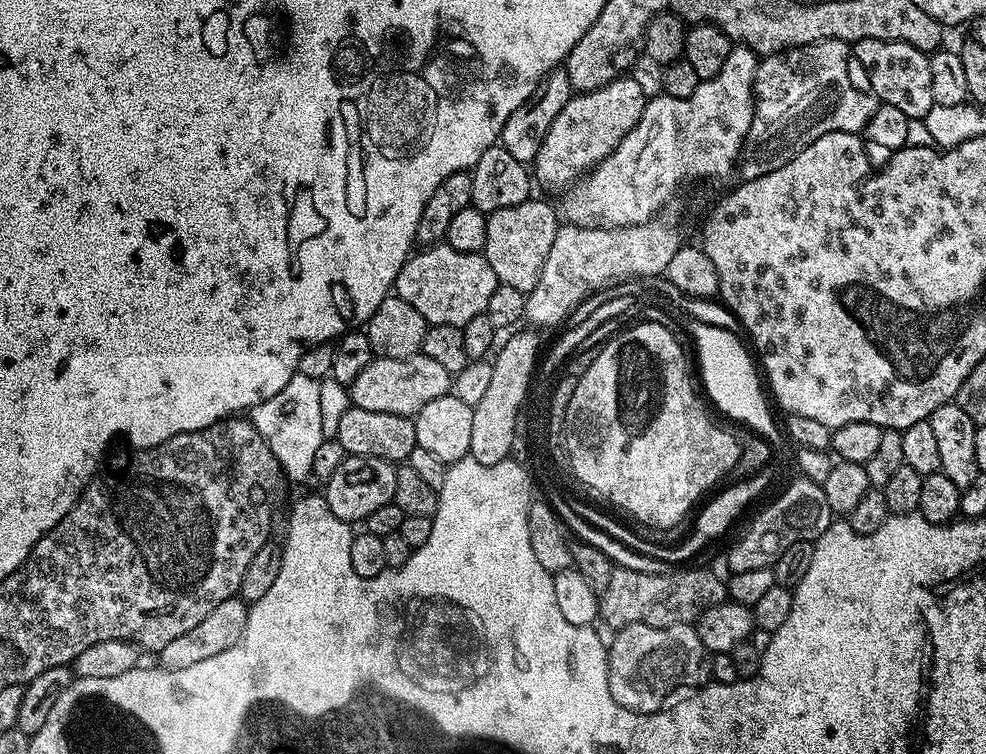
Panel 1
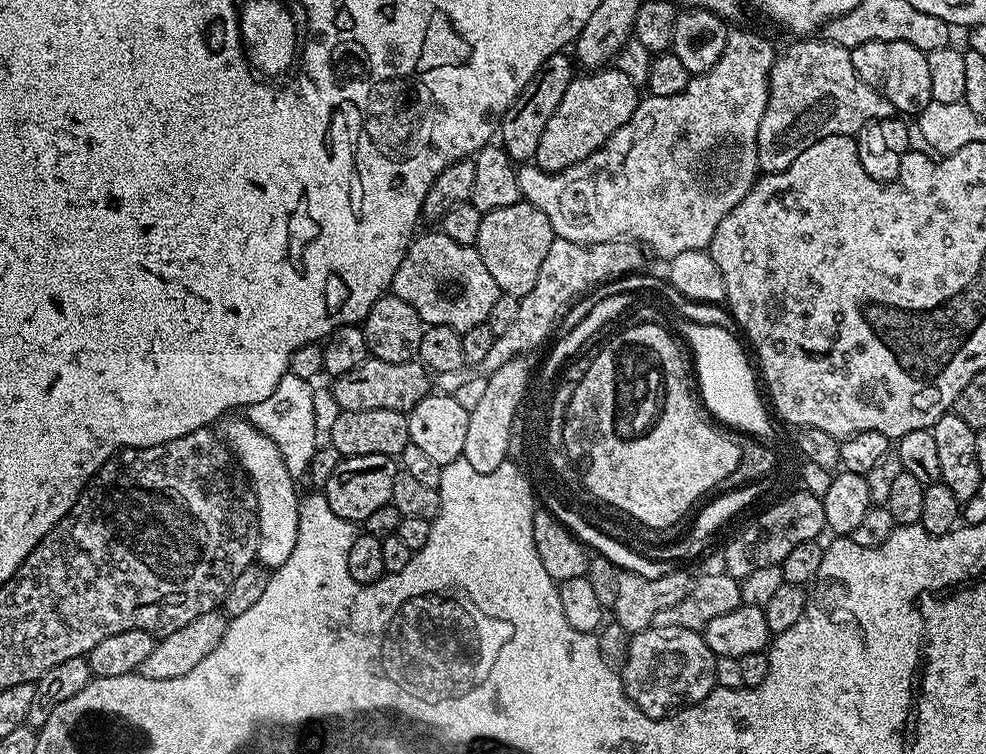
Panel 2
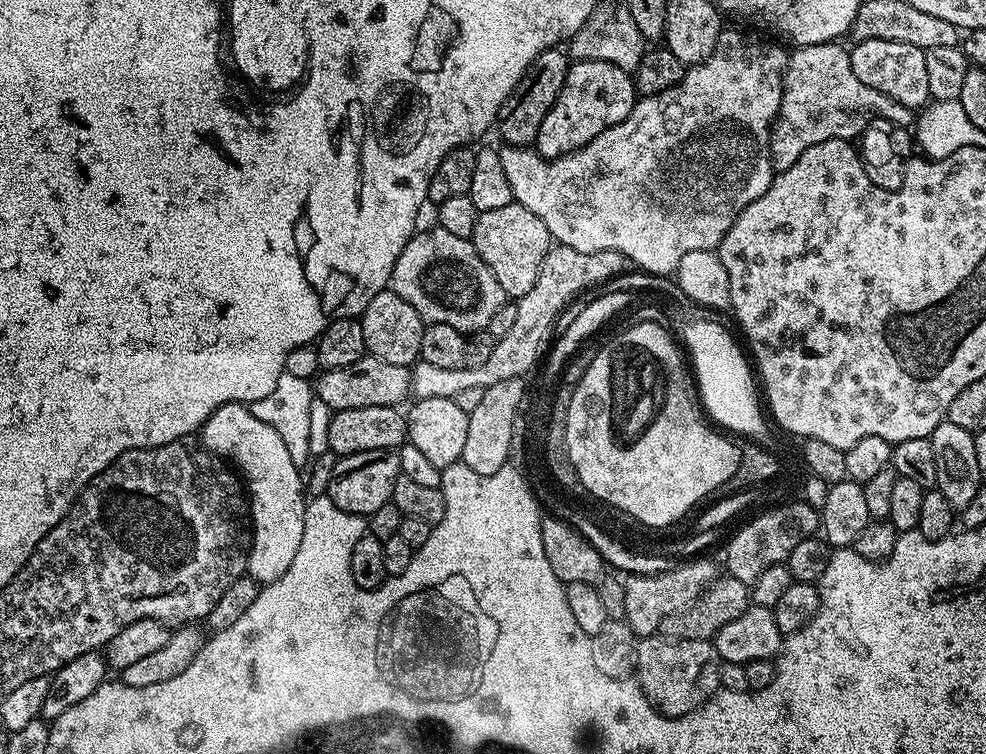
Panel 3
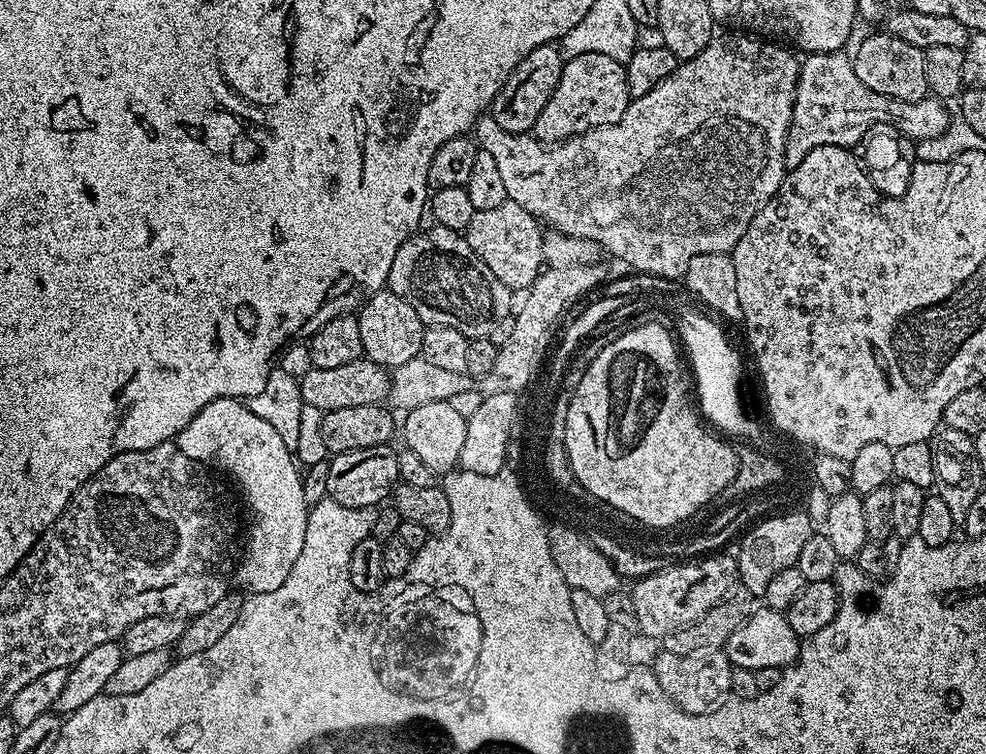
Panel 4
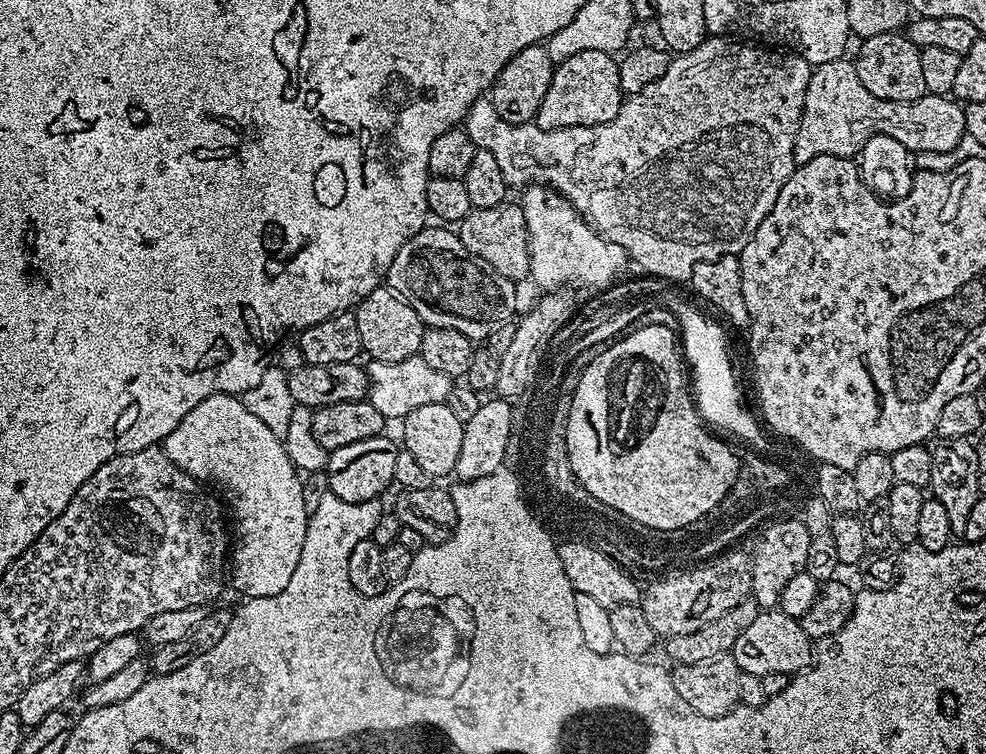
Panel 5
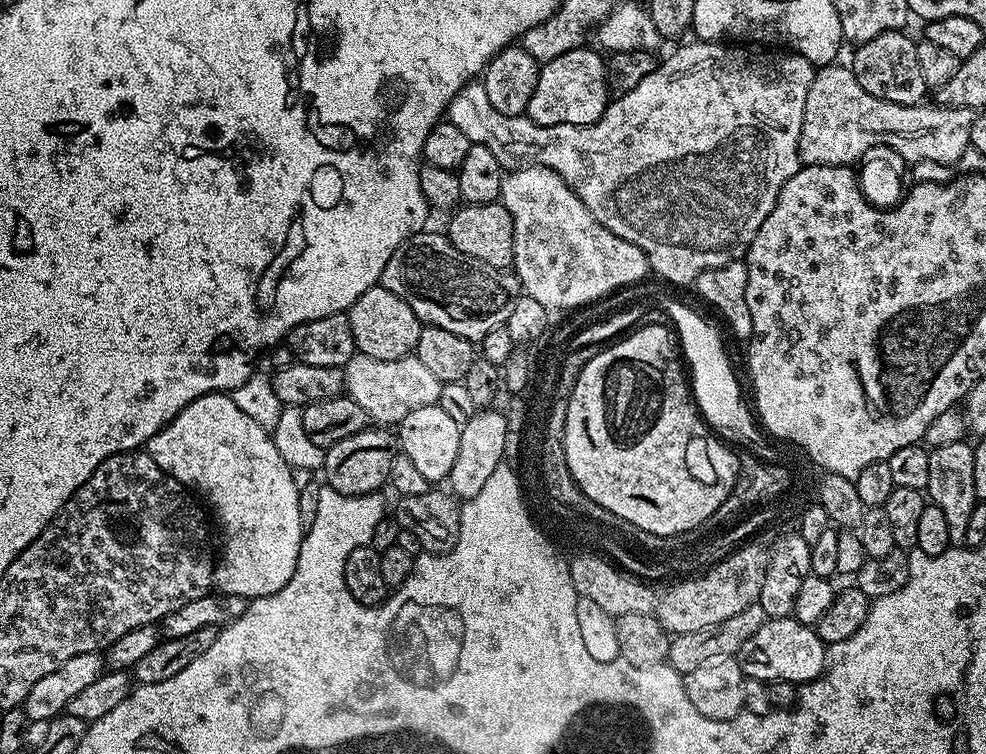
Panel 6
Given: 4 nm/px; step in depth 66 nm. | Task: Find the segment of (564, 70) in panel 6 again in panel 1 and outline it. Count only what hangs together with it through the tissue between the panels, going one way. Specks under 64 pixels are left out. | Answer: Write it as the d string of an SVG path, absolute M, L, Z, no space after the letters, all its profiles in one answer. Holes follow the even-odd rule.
M625 74L619 80L610 82L593 92L582 92L573 95L566 106L562 106L562 114L554 118L554 126L546 134L542 146L534 161L534 176L548 188L567 189L585 174L601 164L610 153L638 126L638 118L642 112L646 97L642 86Z

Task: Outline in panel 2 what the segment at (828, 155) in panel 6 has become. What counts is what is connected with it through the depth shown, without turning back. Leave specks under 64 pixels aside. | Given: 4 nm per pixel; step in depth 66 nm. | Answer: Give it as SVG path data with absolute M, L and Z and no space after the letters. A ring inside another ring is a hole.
M800 38L789 46L785 52L777 55L776 63L768 79L768 105L762 116L762 126L758 128L758 162L765 173L781 172L802 154L814 142L831 136L852 136L859 133L865 124L888 122L897 115L896 107L881 92L876 92L869 84L863 84L854 70L852 53L849 49L838 46L832 40L823 38Z

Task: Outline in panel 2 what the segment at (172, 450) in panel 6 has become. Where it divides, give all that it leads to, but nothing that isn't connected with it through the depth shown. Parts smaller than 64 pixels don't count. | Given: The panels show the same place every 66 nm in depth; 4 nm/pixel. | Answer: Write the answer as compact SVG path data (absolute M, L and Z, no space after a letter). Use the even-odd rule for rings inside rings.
M247 418L223 421L222 439L228 451L248 471L252 479L252 488L256 491L254 511L256 523L260 530L260 541L256 547L256 560L269 570L283 569L286 558L294 554L294 542L298 542L298 506L300 496L296 492L297 481L286 470L282 454L266 434L262 434Z

